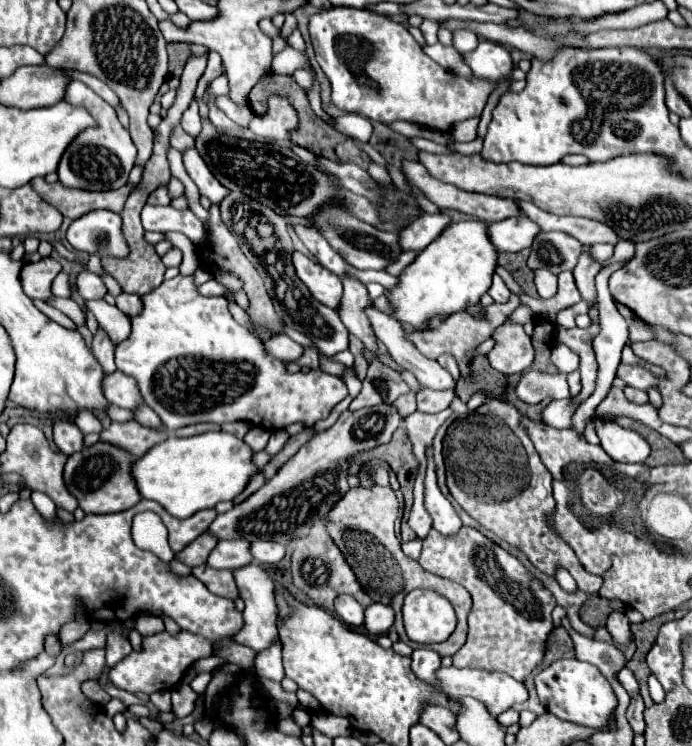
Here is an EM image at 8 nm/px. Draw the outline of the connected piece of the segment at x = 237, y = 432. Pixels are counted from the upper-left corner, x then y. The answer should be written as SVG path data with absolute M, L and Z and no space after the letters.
M232 422L232 424L222 424L222 430L226 430L226 432L234 434L234 436L238 436L238 438L244 438L244 436L246 436L246 432L248 432L250 428L252 428L252 426L250 426L248 422Z

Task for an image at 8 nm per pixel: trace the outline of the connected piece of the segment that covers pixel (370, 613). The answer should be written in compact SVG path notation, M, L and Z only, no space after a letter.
M374 602L366 608L366 630L370 634L386 634L392 628L394 622L394 610L388 604L382 602Z

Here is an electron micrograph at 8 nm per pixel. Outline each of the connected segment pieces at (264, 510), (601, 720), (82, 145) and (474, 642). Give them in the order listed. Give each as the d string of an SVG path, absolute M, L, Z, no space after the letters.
M390 404L360 408L356 412L342 412L338 422L316 434L304 444L280 470L248 500L232 510L218 514L210 524L210 532L220 540L276 540L288 544L294 538L304 538L316 520L328 516L328 510L348 492L348 468L350 458L364 450L372 450L390 442L394 430L400 424L398 412Z
M558 660L540 674L536 674L534 682L540 702L556 718L594 730L602 730L610 726L610 716L616 710L618 700L610 682L596 666L580 660Z
M70 82L66 90L66 98L72 104L84 106L96 120L98 128L88 128L84 130L72 146L64 152L60 166L58 166L58 176L60 184L66 188L80 188L80 190L116 190L128 182L128 174L136 162L136 146L130 138L130 132L118 122L114 108L104 102L94 90L90 90L84 82Z
M432 528L424 538L418 562L424 570L450 578L472 594L474 606L468 614L468 640L454 654L454 666L500 670L518 682L524 682L544 658L546 640L552 630L550 614L556 606L554 596L522 566L518 558L474 528L462 528L454 536L444 536Z

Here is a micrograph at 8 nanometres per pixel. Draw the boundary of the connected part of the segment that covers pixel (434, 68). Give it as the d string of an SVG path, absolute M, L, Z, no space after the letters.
M332 6L330 10L312 14L308 18L308 32L318 64L332 84L332 104L336 104L346 112L366 116L370 120L378 120L384 124L406 120L412 124L448 132L456 122L480 116L490 92L496 88L496 84L488 80L480 78L464 80L462 76L444 70L422 52L420 44L410 36L410 32L402 24L366 8Z

